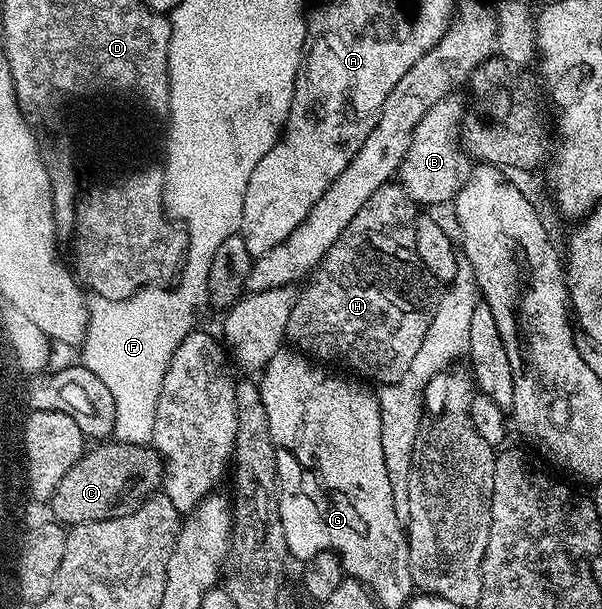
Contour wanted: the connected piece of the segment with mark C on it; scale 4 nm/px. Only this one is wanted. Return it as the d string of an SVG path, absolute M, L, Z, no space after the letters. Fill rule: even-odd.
M116 440L98 445L101 446L88 448L82 459L65 473L51 497L52 518L64 526L126 517L162 488L163 458L152 446Z

